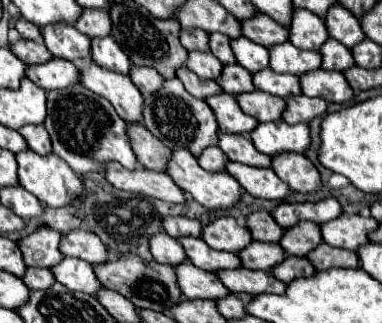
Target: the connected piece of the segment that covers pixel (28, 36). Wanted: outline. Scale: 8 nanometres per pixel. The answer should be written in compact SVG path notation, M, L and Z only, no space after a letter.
M22 18L16 22L16 30L20 32L20 36L22 36L24 40L40 40L40 38L42 38L40 28L38 28L36 24L28 22L28 20L22 20Z

